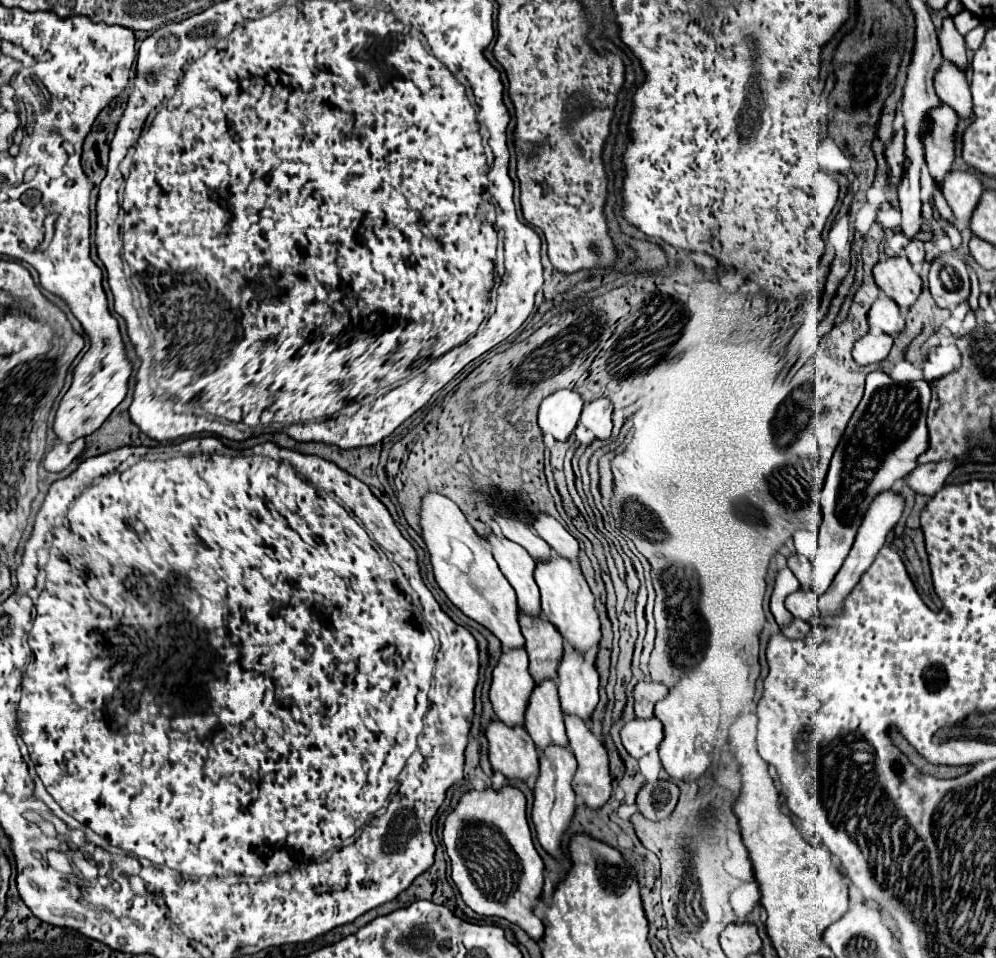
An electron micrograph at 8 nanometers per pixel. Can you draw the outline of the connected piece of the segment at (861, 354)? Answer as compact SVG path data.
M868 332L866 336L862 336L854 344L852 356L854 356L854 360L860 366L876 364L876 362L882 362L890 354L892 344L894 344L894 338L892 336L886 336L886 334L870 334Z

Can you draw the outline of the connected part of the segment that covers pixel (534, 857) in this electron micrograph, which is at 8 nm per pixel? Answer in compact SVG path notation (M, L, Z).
M502 786L500 790L492 790L492 788L484 788L484 790L468 790L468 792L464 792L464 794L460 796L458 806L456 806L456 808L448 814L448 818L444 820L444 830L442 830L442 834L444 834L444 846L446 846L446 852L448 852L448 856L450 856L450 864L452 864L452 874L450 874L450 876L452 876L454 884L456 884L458 892L462 894L462 900L466 902L466 906L472 908L472 910L474 910L476 914L480 914L480 916L496 916L496 918L504 918L504 920L508 920L508 922L520 926L530 938L536 938L538 942L542 942L540 938L544 936L544 924L534 916L532 906L536 904L538 896L542 894L542 884L544 884L542 870L544 870L544 862L542 862L540 854L536 852L534 842L532 842L532 832L530 832L530 826L528 826L528 820L526 820L526 798L524 798L524 794L522 794L518 788L514 788L514 786Z

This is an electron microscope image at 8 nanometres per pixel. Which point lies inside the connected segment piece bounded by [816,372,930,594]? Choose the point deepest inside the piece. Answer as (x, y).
(887, 433)

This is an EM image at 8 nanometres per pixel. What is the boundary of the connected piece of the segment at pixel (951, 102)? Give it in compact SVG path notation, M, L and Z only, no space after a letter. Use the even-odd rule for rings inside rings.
M942 62L938 70L938 80L934 80L936 94L944 104L948 104L962 120L972 118L972 100L970 100L970 88L964 78L964 74L952 66L950 62Z

